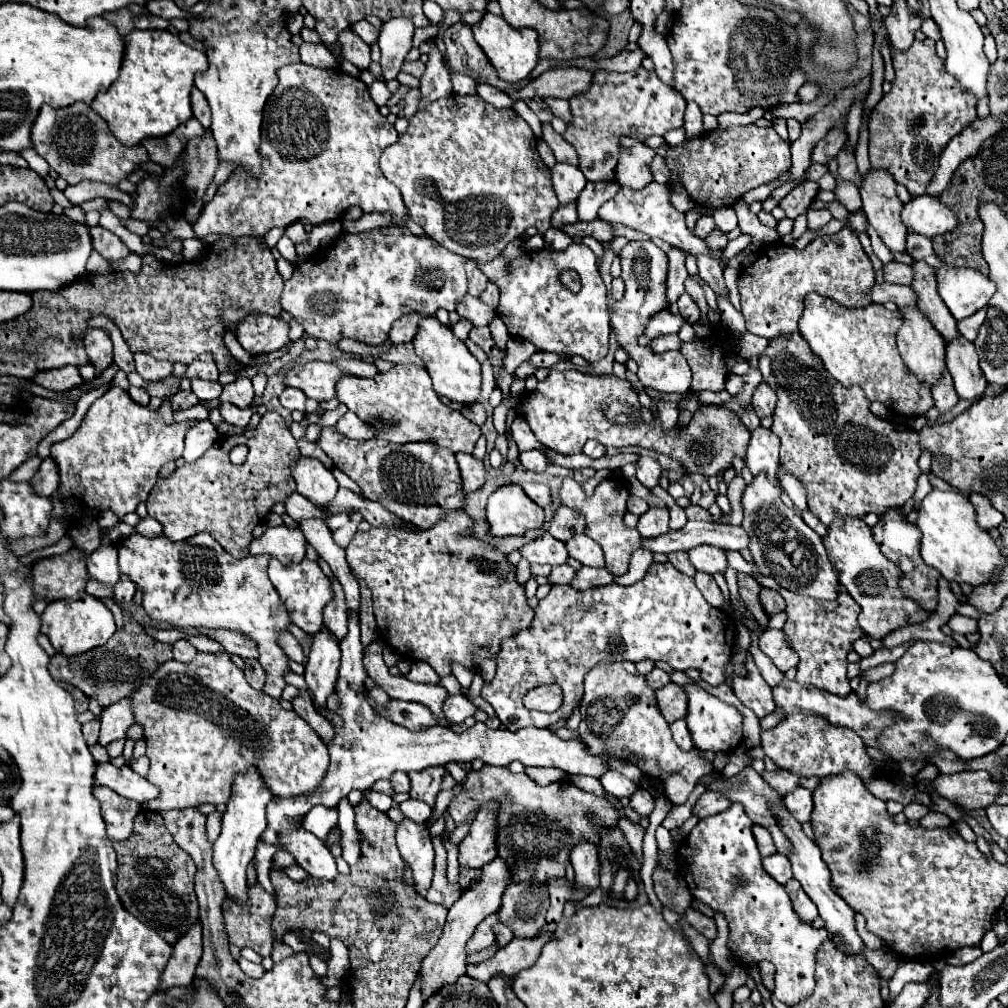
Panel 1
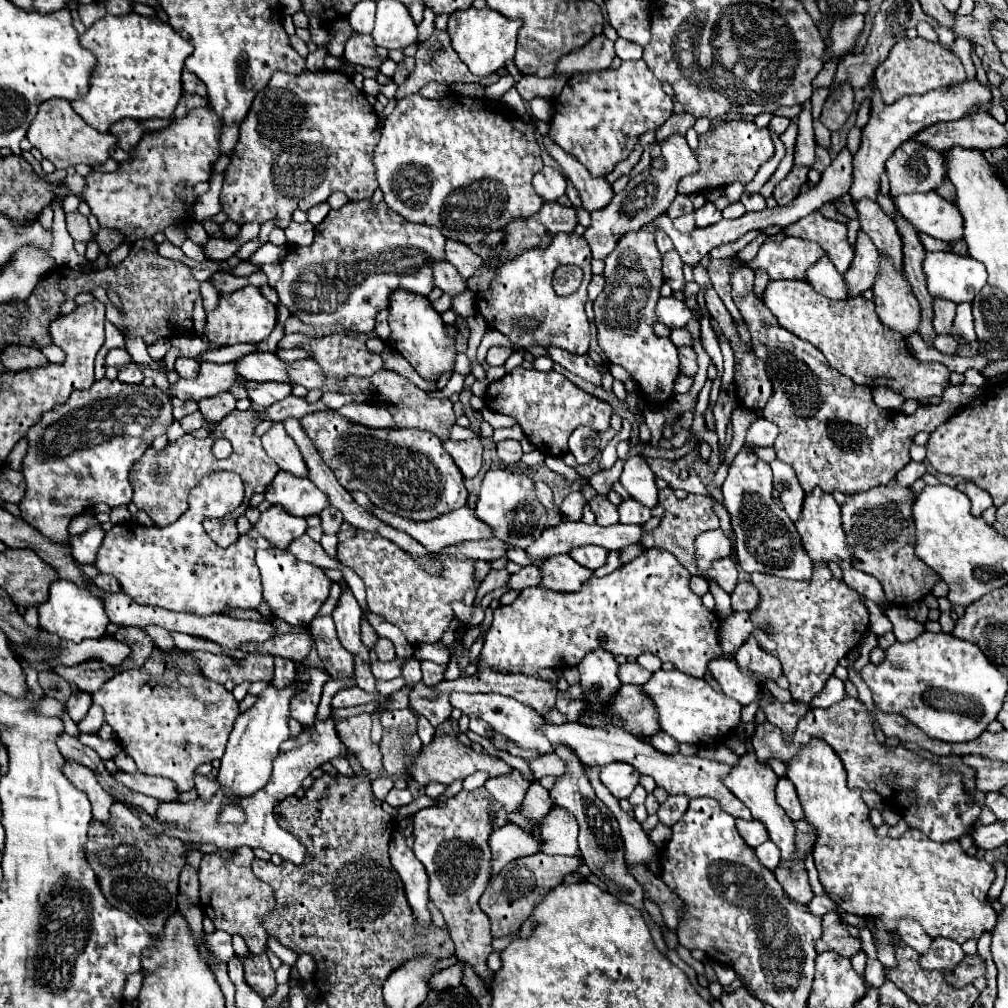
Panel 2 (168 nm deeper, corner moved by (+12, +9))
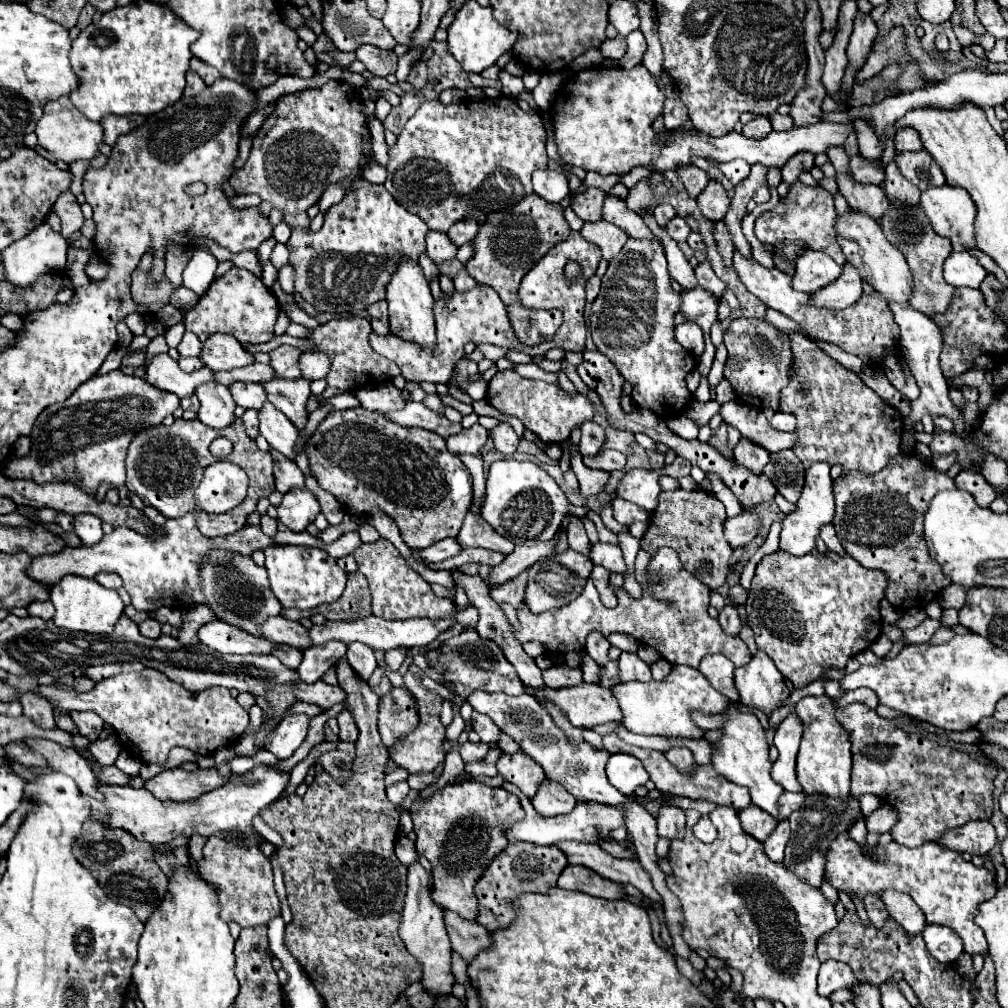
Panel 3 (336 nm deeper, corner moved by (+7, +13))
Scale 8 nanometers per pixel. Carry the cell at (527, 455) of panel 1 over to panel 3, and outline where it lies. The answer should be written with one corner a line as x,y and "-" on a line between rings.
506,422
496,424
496,426
490,430
490,438
492,438
492,442
494,442
494,448
496,448
498,452
506,454
506,456
512,456
512,454
516,452
516,448
518,448
518,442
520,442
520,438
518,438
516,432
512,430
512,426
506,424

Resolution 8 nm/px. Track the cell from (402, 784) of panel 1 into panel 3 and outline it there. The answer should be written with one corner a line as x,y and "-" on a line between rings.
344,710
344,712
338,714
336,720
338,720
338,726
340,726
340,740
354,742
358,738
358,728
354,724
352,714
348,714
348,710

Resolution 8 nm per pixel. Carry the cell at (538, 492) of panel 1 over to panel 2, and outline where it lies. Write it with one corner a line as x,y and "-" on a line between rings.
535,482
535,494
539,496
539,502
549,508
549,510
557,510
555,502
553,502
553,494
551,494
551,488
545,484
545,482

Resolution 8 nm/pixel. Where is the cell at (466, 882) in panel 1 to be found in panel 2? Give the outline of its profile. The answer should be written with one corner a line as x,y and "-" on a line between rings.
483,788
473,792
461,790
455,798
449,798
441,806
431,806
419,810
415,820
415,844
413,852
423,862
431,888
429,896
435,906
443,912
445,924
451,928
451,938
457,948
457,958
469,964
485,984
493,984
493,972
487,968
485,960
491,954
491,924
479,908
479,898
489,884
489,846
487,838
491,834
489,820
491,796

